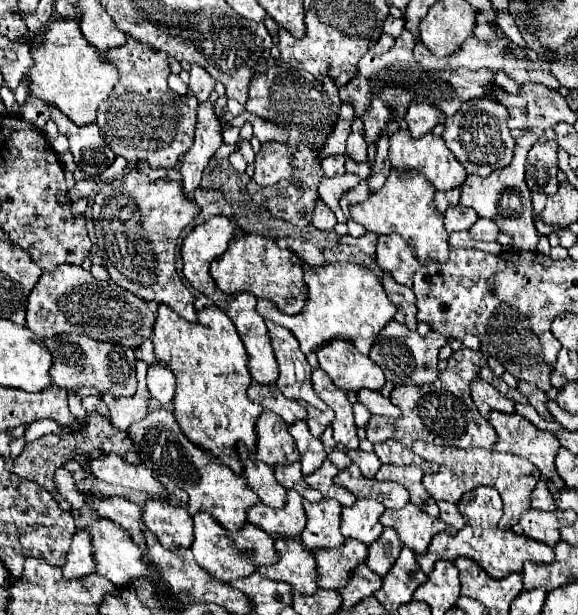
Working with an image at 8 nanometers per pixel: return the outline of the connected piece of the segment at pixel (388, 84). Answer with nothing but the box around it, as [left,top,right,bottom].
[339,31,493,121]

